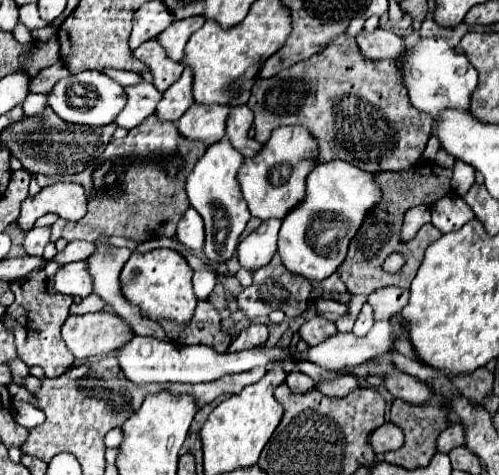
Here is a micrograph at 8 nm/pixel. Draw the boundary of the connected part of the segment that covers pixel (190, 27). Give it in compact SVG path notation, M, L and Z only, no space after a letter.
M191 16L183 20L175 20L167 30L163 30L157 38L167 48L167 54L173 60L183 60L185 58L185 44L189 42L191 34L199 30L205 24L203 16Z

